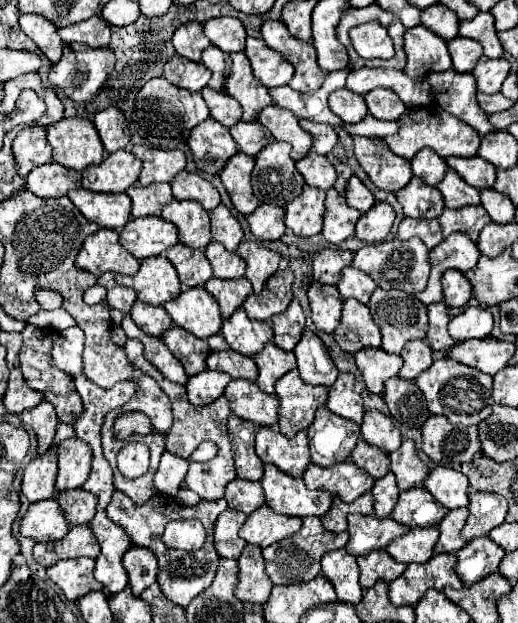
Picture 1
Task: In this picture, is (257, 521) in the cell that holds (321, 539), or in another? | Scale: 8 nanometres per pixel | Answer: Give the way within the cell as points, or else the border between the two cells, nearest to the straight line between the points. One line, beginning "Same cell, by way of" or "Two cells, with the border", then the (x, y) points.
Two cells, with the border (262, 549), (266, 549), (268, 546), (298, 532), (302, 527), (303, 519)

